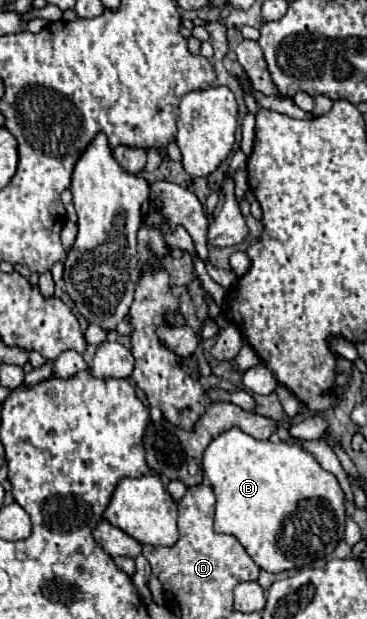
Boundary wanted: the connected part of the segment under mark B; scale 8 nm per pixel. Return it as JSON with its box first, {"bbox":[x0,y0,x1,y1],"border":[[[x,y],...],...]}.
{"bbox":[202,427,344,573],"border":[[[232,427],[230,431],[224,431],[210,441],[204,451],[202,471],[216,495],[214,531],[234,535],[244,545],[254,563],[268,573],[308,567],[316,559],[328,557],[344,539],[344,493],[336,477],[322,469],[312,453],[300,445],[286,441],[258,441],[246,435],[242,429]]]}

